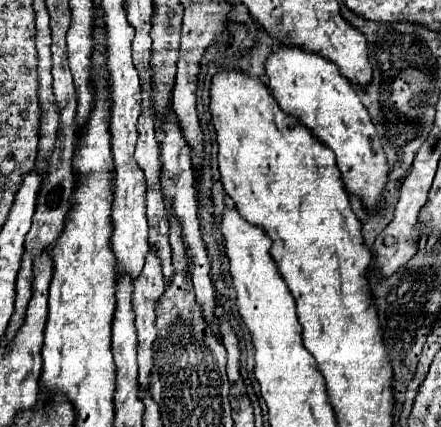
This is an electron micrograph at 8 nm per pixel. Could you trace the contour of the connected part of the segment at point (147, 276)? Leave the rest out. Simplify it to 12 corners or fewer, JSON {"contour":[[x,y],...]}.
{"contour":[[150,249],[134,279],[138,381],[150,383],[154,309],[166,281]]}

